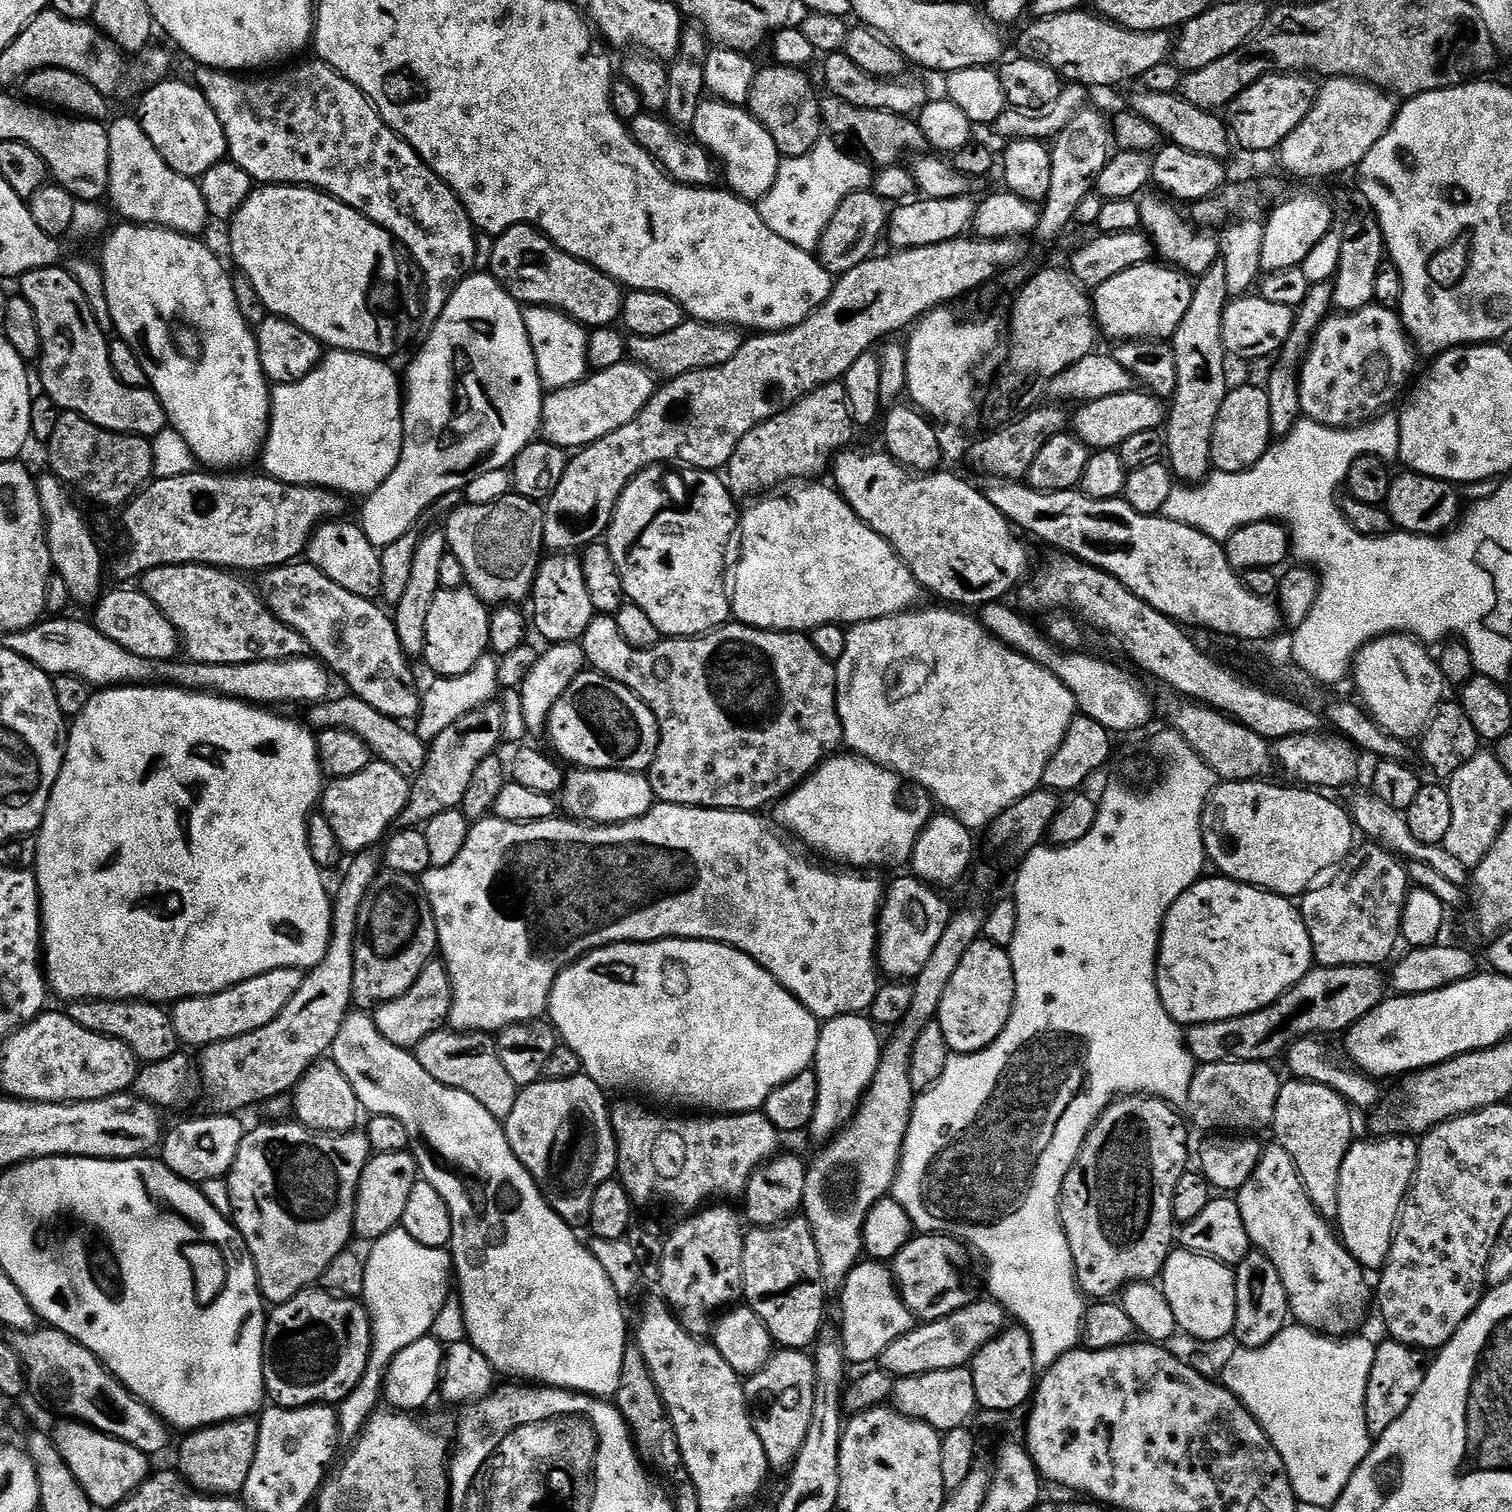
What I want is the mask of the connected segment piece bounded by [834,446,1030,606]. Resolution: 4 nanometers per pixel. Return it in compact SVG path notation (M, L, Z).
M857 446L849 447L847 450L841 451L834 460L834 472L836 468L835 487L841 496L844 497L846 503L855 510L858 518L862 518L862 522L869 524L872 529L882 538L886 538L886 542L890 542L890 546L901 556L907 564L908 569L914 574L914 578L919 582L921 589L925 593L933 592L936 596L941 596L941 601L947 602L952 606L968 606L964 604L976 604L975 606L983 606L985 604L994 604L1005 599L1004 596L1008 591L1015 589L1029 575L1028 568L1028 548L1024 544L1016 544L1016 540L1012 537L1014 533L1013 525L1008 523L1007 518L1002 515L994 505L987 500L983 491L972 484L967 484L960 476L955 476L952 472L944 472L945 470L937 470L931 474L917 474L909 469L902 467L893 456L888 455L883 450L877 452L863 452Z

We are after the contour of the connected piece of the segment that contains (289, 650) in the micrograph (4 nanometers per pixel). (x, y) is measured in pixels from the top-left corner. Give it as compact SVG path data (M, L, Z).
M175 564L174 566L166 566L165 568L152 568L149 572L145 572L142 577L142 590L150 599L156 603L158 610L162 610L162 614L166 614L166 618L172 625L176 627L176 633L180 635L183 651L186 653L187 659L194 662L218 662L219 664L245 664L246 662L266 662L267 660L295 660L298 656L309 655L310 649L306 638L302 638L302 634L298 634L293 628L288 628L280 621L275 613L268 608L268 605L261 593L256 592L247 584L243 575L237 574L235 571L227 568L213 568L210 564Z

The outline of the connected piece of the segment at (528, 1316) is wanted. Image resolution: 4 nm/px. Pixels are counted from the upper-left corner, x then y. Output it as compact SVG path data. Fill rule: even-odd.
M350 1014L346 1022L342 1022L342 1030L338 1030L338 1038L334 1038L332 1059L346 1074L350 1086L354 1086L354 1094L358 1094L358 1102L365 1113L381 1116L390 1114L390 1118L398 1118L402 1126L406 1126L408 1138L410 1141L410 1151L416 1157L416 1166L419 1175L429 1184L442 1194L446 1206L450 1210L452 1219L452 1243L450 1251L454 1265L455 1283L460 1283L460 1304L464 1307L464 1328L468 1331L466 1336L467 1343L472 1344L490 1361L497 1373L504 1378L515 1378L520 1382L531 1382L536 1386L546 1388L565 1388L567 1392L580 1392L584 1396L599 1396L601 1398L615 1397L618 1390L618 1382L622 1378L622 1358L624 1351L630 1347L630 1324L624 1321L624 1308L622 1297L615 1292L614 1283L610 1282L606 1270L602 1268L600 1262L588 1248L587 1243L576 1237L577 1229L571 1224L567 1224L558 1213L553 1210L546 1202L546 1198L540 1192L540 1188L534 1182L534 1178L522 1166L522 1162L510 1150L510 1142L504 1133L504 1126L501 1121L478 1102L478 1098L470 1098L462 1090L454 1090L438 1078L430 1078L426 1070L422 1070L422 1062L409 1049L394 1046L394 1042L386 1042L382 1034L378 1034L375 1019L368 1014Z

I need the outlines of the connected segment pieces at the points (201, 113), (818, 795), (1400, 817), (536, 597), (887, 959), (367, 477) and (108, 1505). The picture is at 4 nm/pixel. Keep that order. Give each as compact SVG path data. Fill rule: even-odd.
M165 78L147 89L149 92L140 100L138 119L146 138L154 142L173 170L183 176L199 178L210 166L228 156L226 134L222 122L218 122L218 114L214 114L210 102L206 102L195 83L172 79Z
M837 754L823 760L793 792L779 801L774 808L775 823L785 833L793 832L805 849L813 848L808 850L817 857L829 856L830 859L837 860L832 862L840 866L851 866L856 870L880 870L876 868L907 865L912 859L916 839L920 837L920 829L926 827L934 815L932 797L926 789L919 788L917 784L905 780L882 764L875 764L864 756L844 755ZM911 816L916 816L916 824L912 824Z
M1365 790L1365 792L1358 793L1352 800L1352 808L1350 804L1350 816L1351 812L1351 823L1359 831L1361 828L1368 835L1367 839L1369 841L1379 844L1380 847L1388 849L1389 852L1403 858L1405 861L1417 860L1426 866L1430 866L1430 870L1435 870L1438 874L1442 874L1442 878L1447 878L1449 882L1454 882L1461 886L1469 883L1469 869L1460 864L1458 858L1454 858L1454 854L1450 854L1441 845L1427 844L1420 841L1419 838L1414 838L1414 834L1410 831L1410 826L1408 825L1407 815L1394 810L1394 806L1386 806L1386 802L1382 802L1382 798L1378 798L1375 792Z
M552 554L541 563L532 587L531 604L530 620L535 635L537 632L549 645L583 641L586 626L597 615L594 602L590 602L590 590L586 588L584 565L572 554Z
M911 874L900 876L893 884L887 885L876 925L876 962L885 977L912 982L918 974L922 974L922 970L926 970L926 961L930 959L930 954L934 954L934 946L938 946L942 934L946 934L946 926L952 920L954 911L953 905L948 905L939 895L943 896L933 885Z
M332 350L300 381L275 385L271 389L268 437L264 439L262 449L263 471L287 484L330 488L348 498L366 498L378 490L378 486L394 474L404 445L402 380L388 364L391 363L374 356Z
M64 1418L59 1421L56 1432L51 1433L52 1440L58 1446L58 1454L70 1466L70 1474L78 1478L82 1490L97 1509L111 1510L122 1501L128 1500L144 1484L150 1475L150 1458L134 1445L122 1442L118 1438L99 1432L80 1420Z

